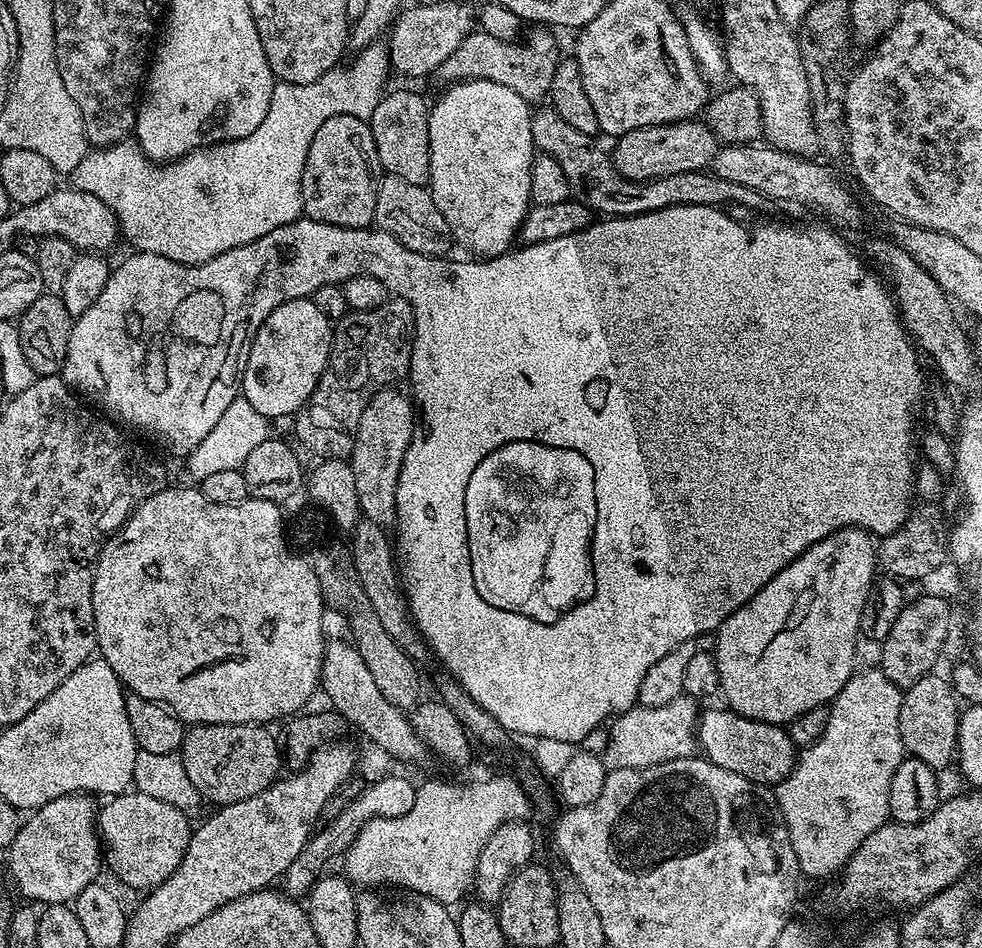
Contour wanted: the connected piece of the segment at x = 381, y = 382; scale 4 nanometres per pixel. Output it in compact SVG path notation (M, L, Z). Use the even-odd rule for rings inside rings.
M390 298L374 310L349 311L348 315L335 321L332 349L326 370L318 386L314 386L314 394L310 394L308 401L294 416L297 438L316 455L316 458L348 460L351 457L358 434L358 422L362 422L362 410L366 410L366 402L370 402L374 393L395 385L395 380L403 381L407 377L412 357L412 342L415 339L417 335L414 310L410 302L399 298Z

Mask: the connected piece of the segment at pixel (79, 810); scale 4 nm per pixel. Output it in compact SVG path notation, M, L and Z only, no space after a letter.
M75 792L73 796L46 802L46 806L35 809L29 815L32 817L21 823L6 856L8 872L24 898L40 906L64 906L99 877L96 875L100 864L102 868L102 841L95 802L91 795Z

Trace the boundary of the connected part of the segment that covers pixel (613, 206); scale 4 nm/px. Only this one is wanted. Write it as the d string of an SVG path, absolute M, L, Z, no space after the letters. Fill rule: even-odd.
M551 108L539 110L531 122L533 145L543 154L548 155L565 171L575 200L582 202L593 213L606 216L637 216L653 212L656 209L669 208L674 205L710 205L712 207L728 206L724 204L742 204L750 210L768 211L772 201L741 183L730 182L713 173L687 171L680 175L667 175L666 178L652 180L628 180L612 164L611 157L596 144L596 140L580 130L575 130L568 122Z

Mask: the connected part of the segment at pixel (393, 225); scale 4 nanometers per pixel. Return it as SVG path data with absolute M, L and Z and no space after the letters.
M385 175L376 185L376 218L375 227L394 234L402 246L427 256L444 256L454 241L442 210L434 206L431 191L423 184L406 182L406 178Z

